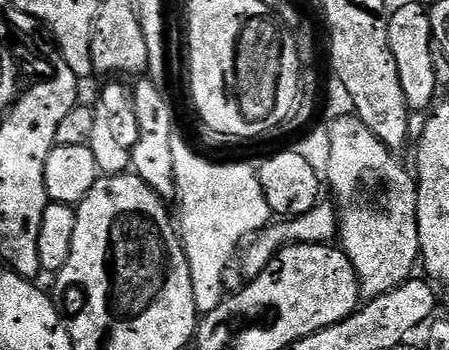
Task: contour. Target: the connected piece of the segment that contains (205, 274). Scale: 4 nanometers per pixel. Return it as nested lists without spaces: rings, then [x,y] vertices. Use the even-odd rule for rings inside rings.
[[[176,131],[173,135],[173,167],[175,168],[175,196],[177,209],[177,228],[183,242],[183,250],[189,263],[189,271],[193,279],[193,299],[199,314],[217,311],[224,299],[223,280],[227,277],[227,268],[231,260],[236,260],[241,246],[252,235],[260,233],[272,224],[273,214],[265,199],[265,191],[261,191],[259,174],[256,166],[251,165],[218,165],[215,161],[206,161],[199,153],[194,153],[187,146],[183,133]]]

